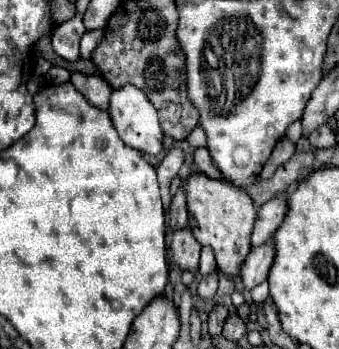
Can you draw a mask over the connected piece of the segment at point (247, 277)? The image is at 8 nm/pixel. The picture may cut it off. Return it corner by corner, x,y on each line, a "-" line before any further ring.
272,240
250,250
250,254
246,256
246,260
242,262
242,268
240,268
240,278
242,278
242,284
246,290
252,290
254,286
258,286
260,282
266,280
272,260
274,260

